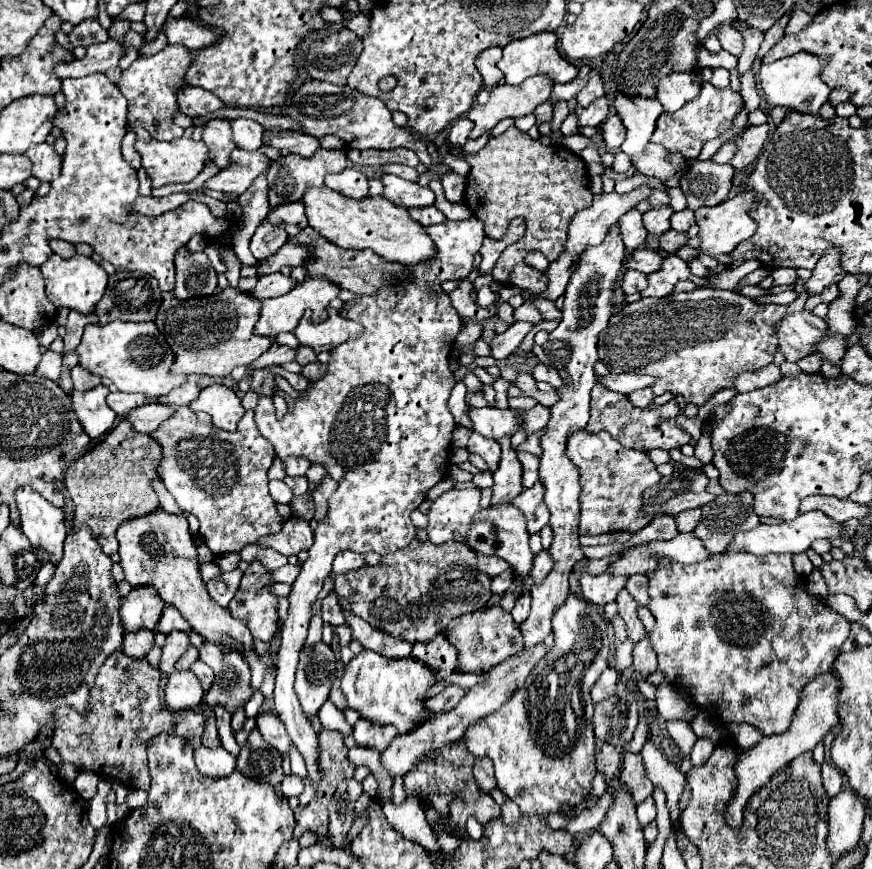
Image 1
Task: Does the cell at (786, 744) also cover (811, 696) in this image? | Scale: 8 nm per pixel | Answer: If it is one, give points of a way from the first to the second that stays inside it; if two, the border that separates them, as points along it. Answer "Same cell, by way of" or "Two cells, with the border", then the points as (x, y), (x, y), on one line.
Same cell, by way of (805, 720)

